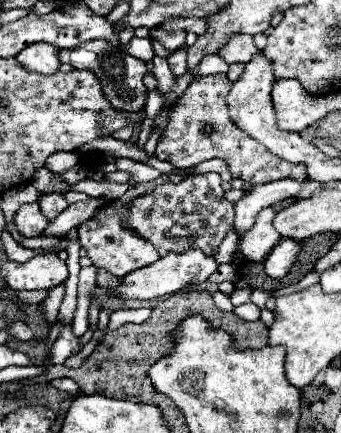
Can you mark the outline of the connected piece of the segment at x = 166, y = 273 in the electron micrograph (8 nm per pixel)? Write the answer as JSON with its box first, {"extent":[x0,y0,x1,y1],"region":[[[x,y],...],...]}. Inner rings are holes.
{"extent":[114,250,218,300],"region":[[[188,250],[184,254],[170,252],[170,256],[164,256],[158,262],[154,262],[142,270],[134,270],[134,272],[126,274],[124,278],[120,278],[120,286],[114,288],[114,296],[120,300],[154,300],[154,298],[170,296],[190,284],[206,282],[208,276],[212,272],[216,272],[216,268],[218,268],[218,262],[214,258],[204,256],[200,250]]]}

